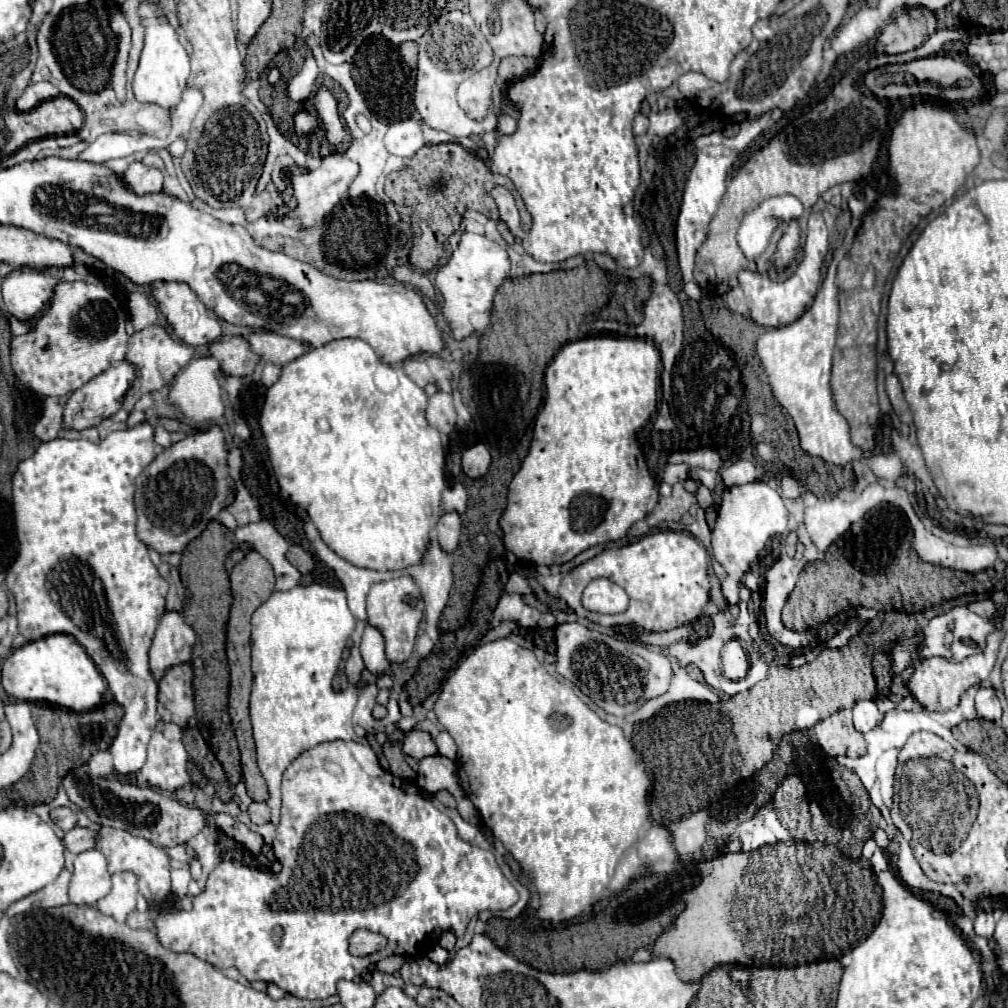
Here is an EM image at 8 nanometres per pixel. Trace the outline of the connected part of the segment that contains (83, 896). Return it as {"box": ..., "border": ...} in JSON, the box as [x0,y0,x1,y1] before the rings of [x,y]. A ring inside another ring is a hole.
{"box":[69,851,111,905],"border":[[[83,851],[75,859],[75,869],[69,885],[69,901],[73,905],[95,905],[111,891],[111,873],[101,851]]]}

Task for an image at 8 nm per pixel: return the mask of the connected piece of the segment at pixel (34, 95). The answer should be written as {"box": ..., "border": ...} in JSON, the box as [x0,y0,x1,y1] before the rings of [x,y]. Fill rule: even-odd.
{"box":[17,81,59,111],"border":[[[41,81],[41,83],[31,83],[23,95],[17,99],[17,109],[19,111],[31,111],[35,109],[39,103],[43,101],[49,101],[49,99],[55,99],[59,97],[59,89],[47,81]]]}

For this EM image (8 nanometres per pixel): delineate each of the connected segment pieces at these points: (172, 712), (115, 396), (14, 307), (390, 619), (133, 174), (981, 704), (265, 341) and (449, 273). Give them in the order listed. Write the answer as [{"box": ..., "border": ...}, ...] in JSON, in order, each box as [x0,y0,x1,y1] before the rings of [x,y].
[{"box":[159,663,193,725],"border":[[[189,663],[169,667],[159,681],[159,717],[163,721],[187,725],[193,707],[193,669]]]},{"box":[63,359,135,429],"border":[[[125,359],[119,363],[111,363],[111,367],[107,367],[107,371],[103,371],[101,375],[97,375],[95,379],[87,381],[81,389],[77,389],[67,405],[65,405],[65,413],[63,413],[63,423],[69,429],[87,429],[87,427],[95,427],[99,425],[103,419],[115,415],[115,411],[119,411],[121,407],[121,399],[123,395],[129,391],[131,387],[131,379],[135,379],[135,367],[131,367],[131,363],[127,363]]]},{"box":[3,269,57,321],"border":[[[15,269],[3,281],[3,305],[5,305],[5,309],[11,315],[15,315],[17,319],[27,321],[27,319],[35,317],[45,307],[45,303],[49,301],[49,295],[55,289],[55,285],[57,285],[57,279],[51,277],[45,271],[29,271],[29,273],[23,273],[21,269]]]},{"box":[367,577,423,663],"border":[[[409,577],[373,583],[367,595],[367,623],[385,637],[385,655],[391,663],[405,663],[411,657],[417,629],[423,617],[423,599]]]},{"box":[123,163,163,195],"border":[[[133,163],[129,165],[127,173],[123,175],[125,183],[137,193],[137,195],[145,195],[145,193],[157,193],[163,187],[163,173],[155,167],[145,167],[143,163]]]},{"box":[975,687,1003,721],"border":[[[981,687],[977,691],[975,707],[977,707],[977,715],[983,717],[983,719],[989,719],[989,721],[999,721],[1001,719],[1003,711],[1001,711],[1001,703],[999,703],[993,687]]]},{"box":[249,333,311,365],"border":[[[251,333],[249,335],[249,345],[255,353],[261,355],[263,361],[271,361],[277,365],[285,365],[293,361],[295,357],[301,357],[305,351],[311,347],[307,343],[295,341],[291,337],[283,337],[279,333]]]},{"box":[435,233,511,339],"border":[[[463,233],[459,247],[453,251],[447,265],[437,269],[437,277],[435,277],[435,287],[441,291],[445,299],[443,315],[447,323],[453,327],[455,339],[465,339],[475,331],[471,317],[491,309],[495,291],[507,279],[509,267],[511,267],[511,259],[499,243],[487,239],[485,235]]]}]

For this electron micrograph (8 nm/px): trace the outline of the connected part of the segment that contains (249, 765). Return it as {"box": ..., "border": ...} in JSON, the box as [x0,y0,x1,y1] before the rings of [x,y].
{"box":[227,551,275,801],"border":[[[249,551],[243,561],[239,561],[231,571],[231,591],[233,591],[233,605],[231,605],[231,617],[227,625],[227,657],[231,667],[231,695],[229,695],[229,715],[231,723],[235,727],[235,737],[241,751],[241,765],[243,765],[243,781],[247,785],[247,795],[253,801],[267,801],[269,789],[265,785],[265,779],[257,767],[255,761],[255,741],[251,733],[251,721],[249,721],[249,693],[251,693],[251,615],[253,611],[263,605],[269,595],[275,591],[275,575],[273,567],[267,559],[263,559],[257,551]]]}

